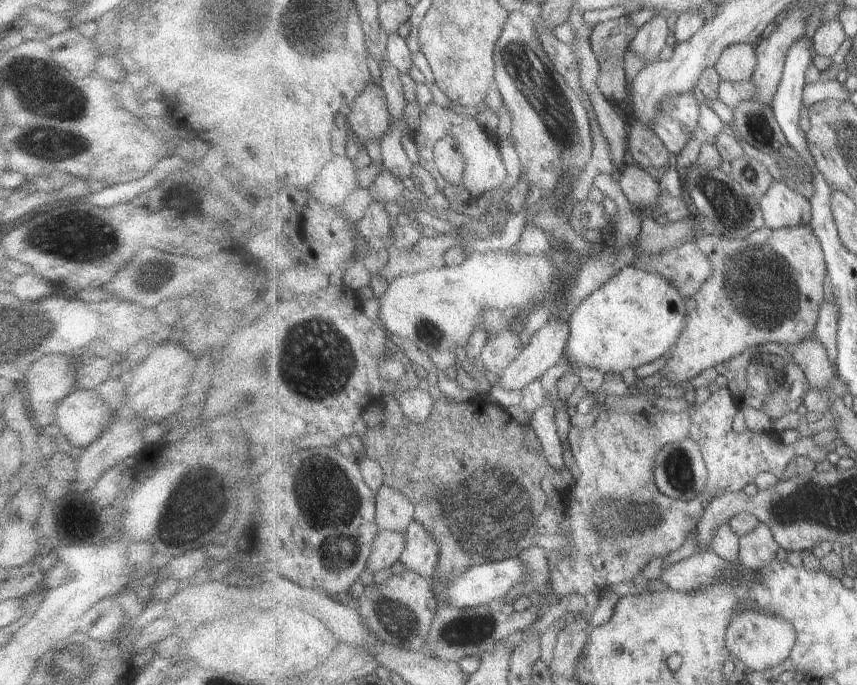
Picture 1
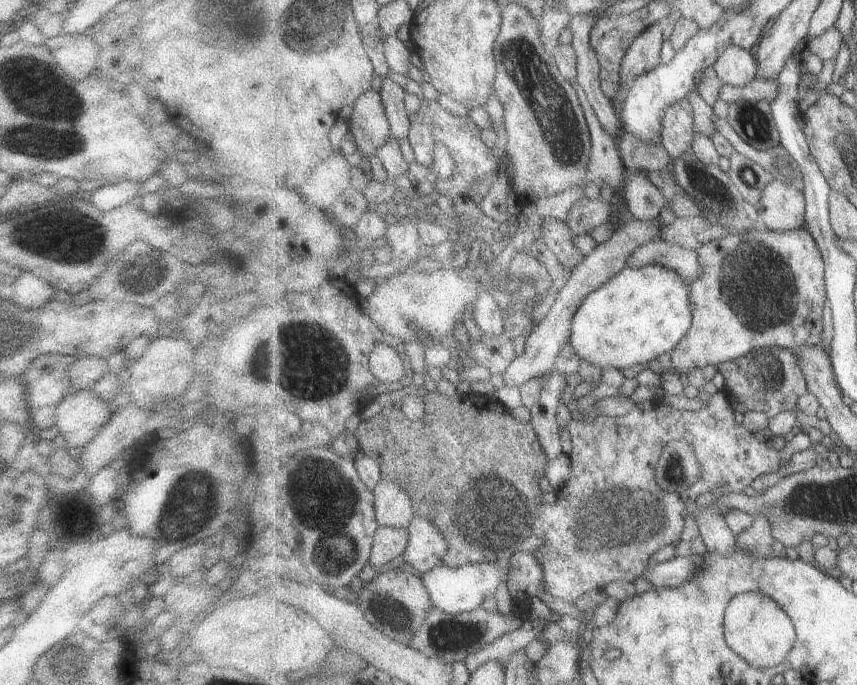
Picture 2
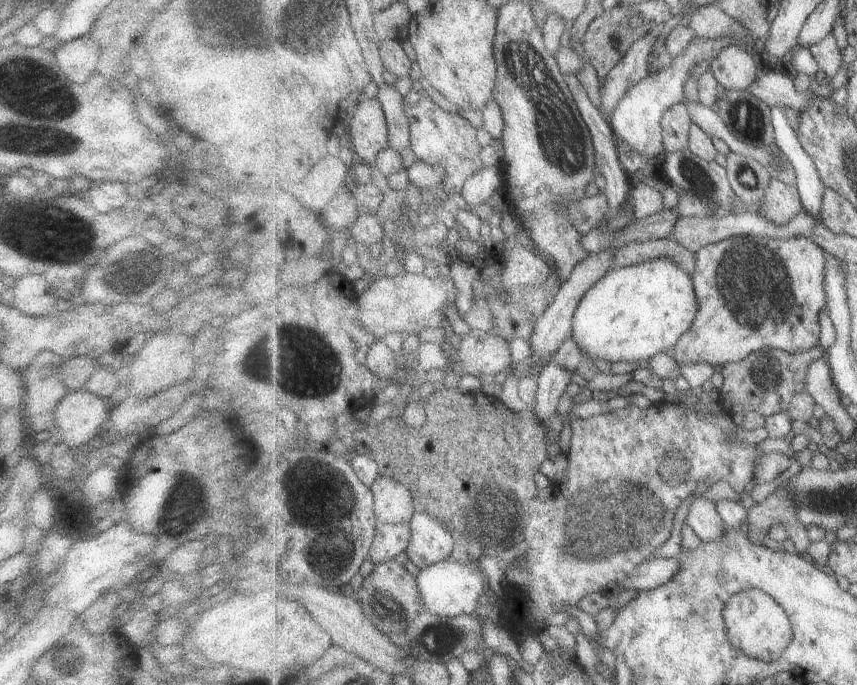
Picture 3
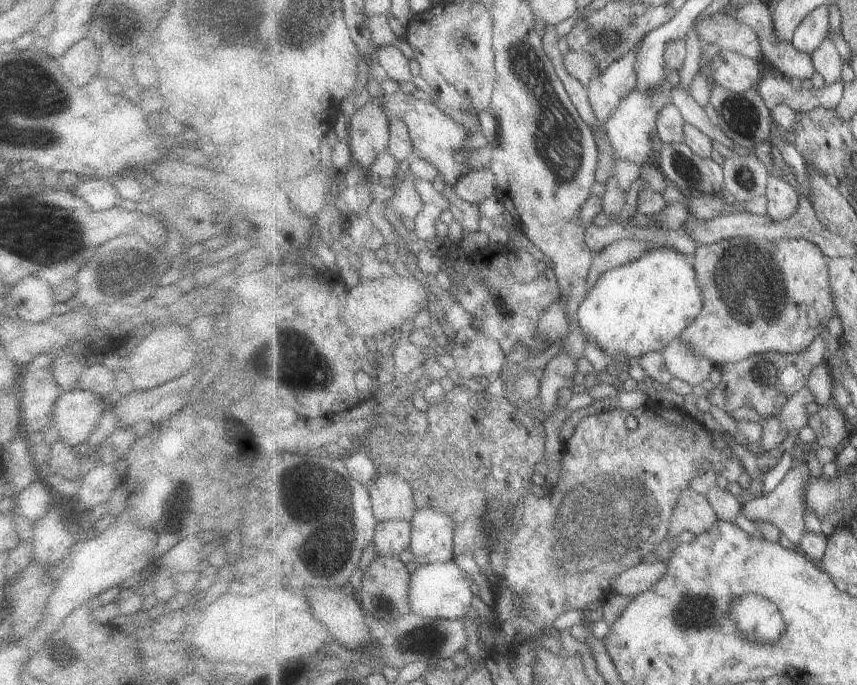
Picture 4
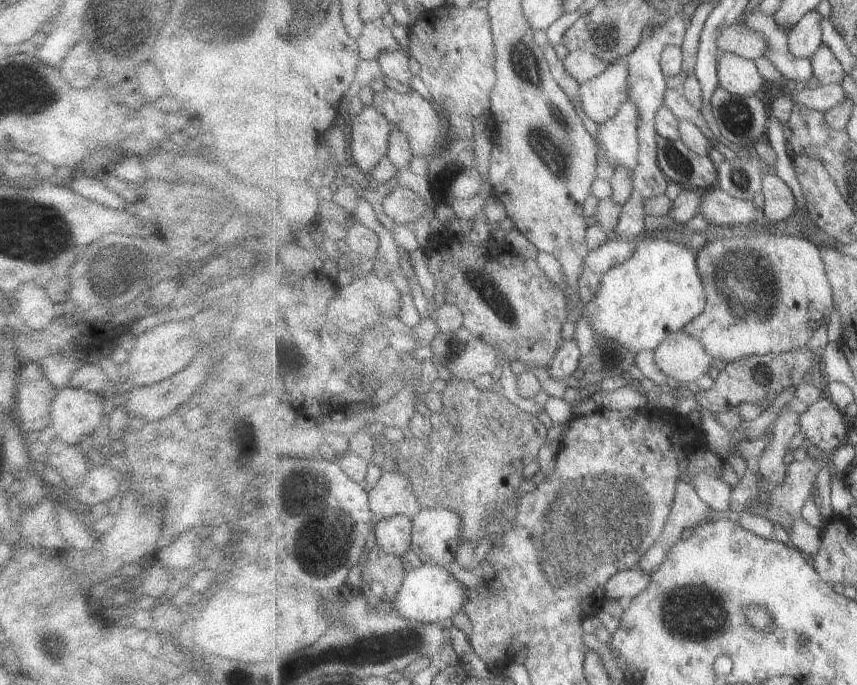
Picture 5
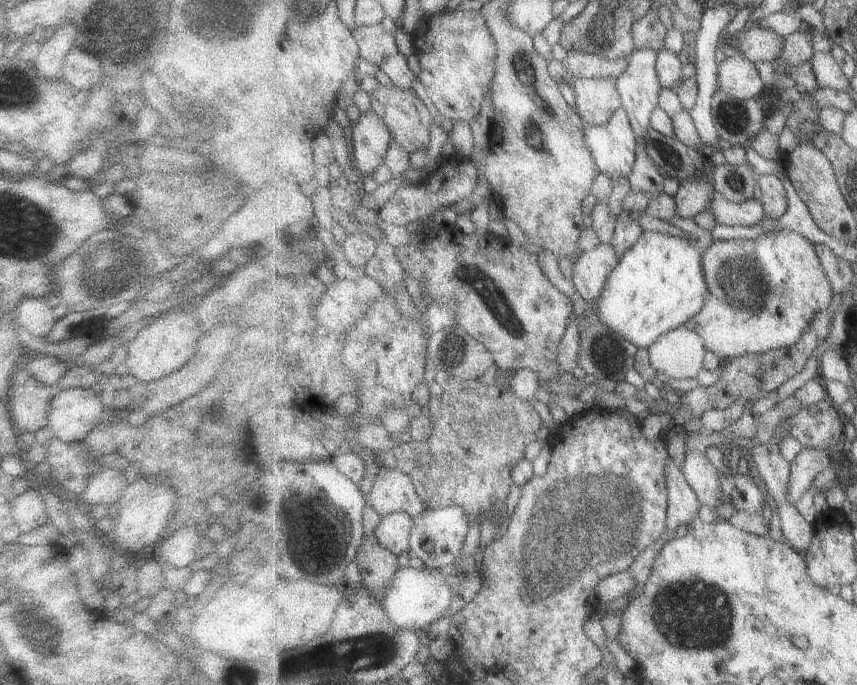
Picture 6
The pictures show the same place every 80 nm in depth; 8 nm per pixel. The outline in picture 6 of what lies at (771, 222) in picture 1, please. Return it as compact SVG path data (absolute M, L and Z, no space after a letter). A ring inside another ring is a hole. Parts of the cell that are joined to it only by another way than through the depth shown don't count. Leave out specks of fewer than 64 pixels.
M758 174L757 186L761 190L760 202L768 218L781 218L789 209L787 190L779 176Z

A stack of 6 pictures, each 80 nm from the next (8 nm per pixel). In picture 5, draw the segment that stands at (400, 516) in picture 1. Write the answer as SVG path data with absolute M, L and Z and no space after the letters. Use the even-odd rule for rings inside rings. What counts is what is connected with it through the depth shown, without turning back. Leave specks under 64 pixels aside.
M398 471L383 472L376 485L368 490L368 502L375 521L401 514L414 519L422 510L414 490L412 478Z

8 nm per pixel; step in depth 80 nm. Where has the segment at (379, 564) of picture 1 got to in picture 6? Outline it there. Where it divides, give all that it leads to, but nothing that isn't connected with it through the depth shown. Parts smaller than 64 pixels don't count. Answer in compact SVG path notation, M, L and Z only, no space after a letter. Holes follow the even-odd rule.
M399 511L382 517L375 528L375 535L383 548L400 555L410 550L413 530L414 518L405 511Z

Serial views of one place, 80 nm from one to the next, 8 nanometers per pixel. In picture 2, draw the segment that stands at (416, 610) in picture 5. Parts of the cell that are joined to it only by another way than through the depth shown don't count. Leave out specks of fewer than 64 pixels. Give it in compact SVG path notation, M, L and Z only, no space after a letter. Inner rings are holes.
M507 561L499 563L471 563L469 566L450 567L443 563L421 576L424 585L430 592L435 608L448 613L462 613L479 608L489 596L495 596L501 583L505 583L510 575Z

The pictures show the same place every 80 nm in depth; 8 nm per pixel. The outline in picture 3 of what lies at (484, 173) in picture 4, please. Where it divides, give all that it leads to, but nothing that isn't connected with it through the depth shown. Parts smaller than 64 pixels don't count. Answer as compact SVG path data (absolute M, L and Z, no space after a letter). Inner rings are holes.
M489 165L485 170L481 169L466 180L461 196L467 205L479 205L485 203L501 184L497 166Z

